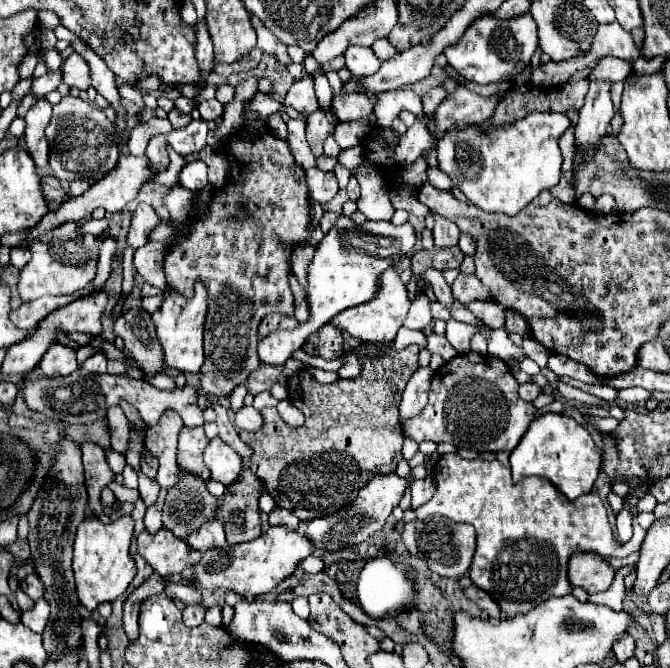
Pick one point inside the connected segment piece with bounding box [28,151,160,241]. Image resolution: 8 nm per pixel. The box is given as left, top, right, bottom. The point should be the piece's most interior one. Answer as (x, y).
(121, 185)

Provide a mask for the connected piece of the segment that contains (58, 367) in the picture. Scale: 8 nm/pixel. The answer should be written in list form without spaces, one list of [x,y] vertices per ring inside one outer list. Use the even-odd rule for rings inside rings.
[[[62,343],[50,345],[46,355],[40,361],[40,369],[46,377],[56,377],[56,375],[70,375],[72,371],[78,369],[76,361],[76,351],[72,347],[66,347]]]

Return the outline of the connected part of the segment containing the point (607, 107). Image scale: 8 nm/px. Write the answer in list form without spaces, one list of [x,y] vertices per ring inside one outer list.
[[[588,81],[590,89],[584,97],[584,107],[578,111],[578,123],[574,135],[578,147],[594,147],[602,135],[608,133],[608,125],[614,117],[610,99],[612,81]]]

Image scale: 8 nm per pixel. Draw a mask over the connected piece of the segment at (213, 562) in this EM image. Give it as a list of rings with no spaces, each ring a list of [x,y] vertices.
[[[276,525],[256,537],[256,541],[248,541],[244,545],[228,549],[210,549],[208,553],[202,553],[200,563],[194,567],[194,581],[208,591],[224,587],[228,591],[240,593],[246,599],[254,599],[272,591],[280,581],[294,575],[298,565],[308,555],[312,555],[312,541],[308,541],[304,533],[292,531],[284,525]]]

